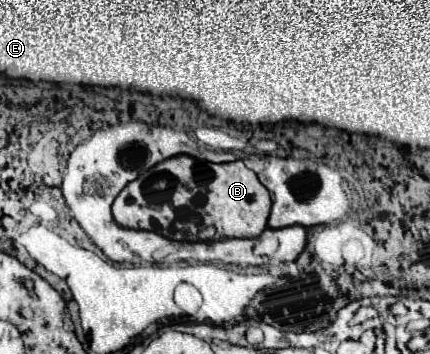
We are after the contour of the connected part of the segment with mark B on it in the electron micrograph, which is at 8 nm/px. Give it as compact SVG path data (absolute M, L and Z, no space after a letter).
M190 156L168 158L130 182L114 200L114 220L130 230L156 230L176 242L198 242L206 228L214 228L212 240L256 238L266 230L270 192L244 162L210 164Z

